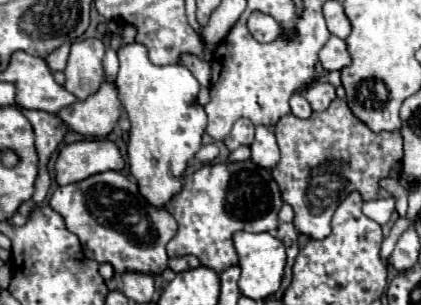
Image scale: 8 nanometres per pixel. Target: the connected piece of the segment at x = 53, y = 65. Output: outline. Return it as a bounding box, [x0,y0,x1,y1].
[45,44,69,72]

